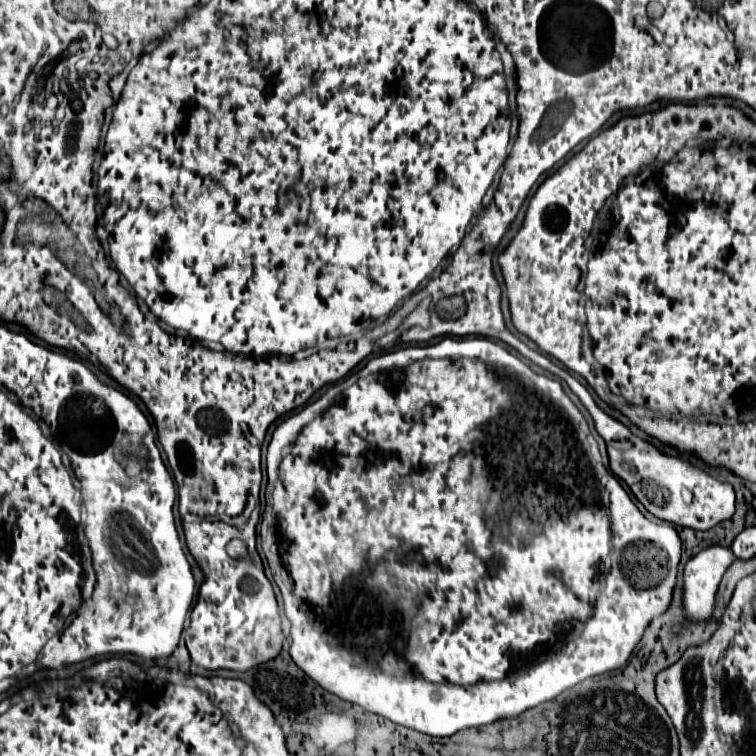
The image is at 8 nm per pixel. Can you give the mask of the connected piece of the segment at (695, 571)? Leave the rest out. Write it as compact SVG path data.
M710 546L690 558L684 570L684 606L692 622L710 620L716 588L734 560L728 546Z

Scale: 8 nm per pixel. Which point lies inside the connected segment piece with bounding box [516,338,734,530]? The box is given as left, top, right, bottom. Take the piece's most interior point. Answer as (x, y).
(672, 489)

